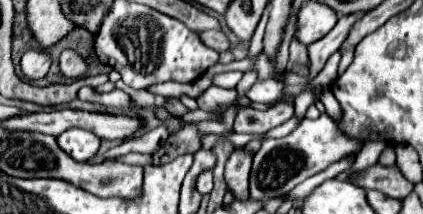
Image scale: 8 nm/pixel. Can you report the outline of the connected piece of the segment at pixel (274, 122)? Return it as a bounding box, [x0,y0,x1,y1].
[234,105,294,135]

